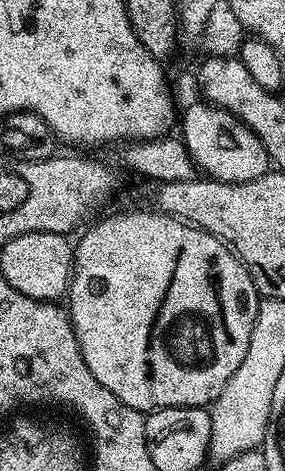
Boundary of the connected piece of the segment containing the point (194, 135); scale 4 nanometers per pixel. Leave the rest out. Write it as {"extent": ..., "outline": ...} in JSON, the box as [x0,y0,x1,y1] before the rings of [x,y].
{"extent":[181,102,269,184],"outline":[[[206,102],[198,103],[189,105],[184,116],[182,113],[181,139],[187,148],[187,155],[200,173],[206,174],[213,180],[236,184],[249,182],[268,172],[269,161],[265,146],[261,138],[257,138],[257,134],[249,130],[249,126],[245,126],[225,108]]]}

